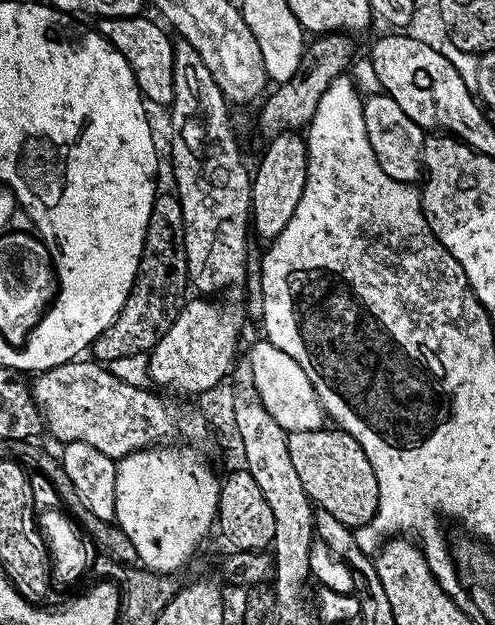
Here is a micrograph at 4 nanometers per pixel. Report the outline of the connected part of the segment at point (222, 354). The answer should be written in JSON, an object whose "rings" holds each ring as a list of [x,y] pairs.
{"rings":[[[191,297],[184,303],[177,321],[149,352],[149,377],[155,383],[172,383],[179,391],[198,393],[210,389],[232,374],[235,345],[243,329],[239,307],[218,307],[207,297]]]}

